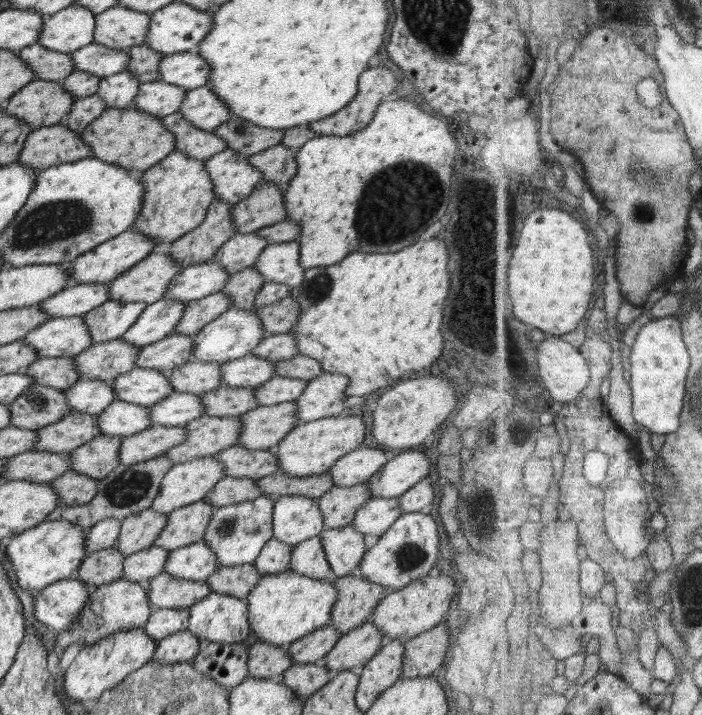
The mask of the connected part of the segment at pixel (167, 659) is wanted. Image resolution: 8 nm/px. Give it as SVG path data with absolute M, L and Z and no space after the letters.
M178 631L162 640L156 642L157 647L154 651L154 658L162 663L188 663L200 648L200 640L190 631Z

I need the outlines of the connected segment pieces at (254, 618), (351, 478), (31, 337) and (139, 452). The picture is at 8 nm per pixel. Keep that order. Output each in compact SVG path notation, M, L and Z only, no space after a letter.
M291 569L261 576L244 600L247 603L250 630L254 632L251 641L288 647L295 640L326 626L331 620L331 610L338 596L333 580L333 576L326 580L308 578Z
M359 446L352 452L340 457L329 468L335 486L350 487L361 483L366 484L394 453L377 447L375 449Z
M84 316L50 319L26 333L22 339L30 348L37 350L40 358L75 357L93 345Z
M152 424L138 434L121 437L120 464L134 465L157 458L168 449L183 443L186 435L184 426Z

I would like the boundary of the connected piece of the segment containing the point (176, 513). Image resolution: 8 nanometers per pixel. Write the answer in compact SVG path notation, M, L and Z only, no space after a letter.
M202 500L169 512L153 546L171 551L198 542L203 538L210 517L217 508L211 502Z

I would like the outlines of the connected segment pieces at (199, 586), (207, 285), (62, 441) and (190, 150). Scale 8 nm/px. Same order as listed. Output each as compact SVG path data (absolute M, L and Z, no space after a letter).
M166 571L151 578L146 589L152 609L189 607L211 593L207 582L174 578Z
M214 260L192 264L172 277L163 298L190 302L218 293L229 279L229 272Z
M71 411L58 422L37 430L33 450L69 453L71 450L90 442L101 434L97 426L98 414Z
M179 112L161 117L162 124L175 136L175 150L187 154L196 160L206 160L227 148L223 138L216 136L213 130L202 130L190 124Z

